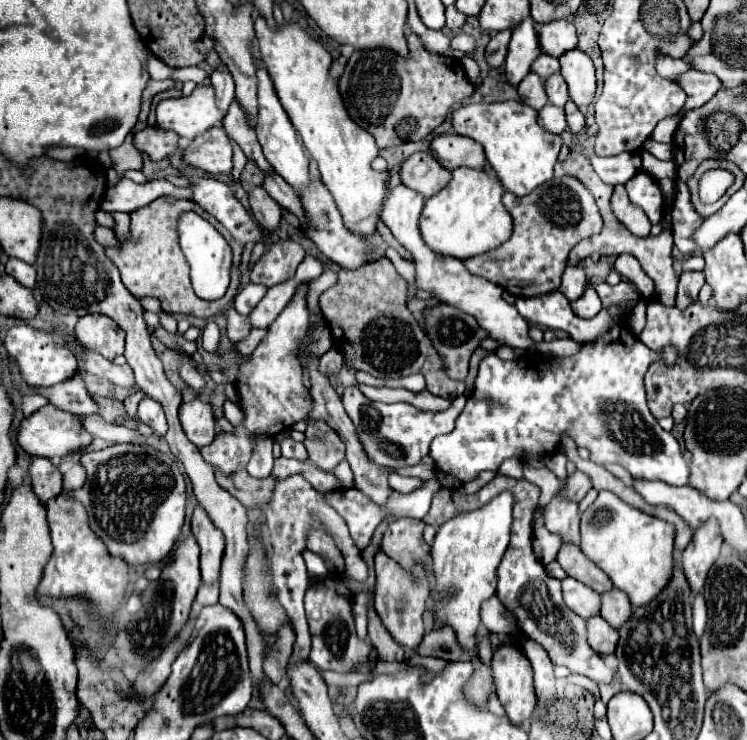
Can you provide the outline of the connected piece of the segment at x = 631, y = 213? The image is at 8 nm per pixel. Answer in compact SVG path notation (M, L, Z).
M616 185L614 187L614 195L610 199L610 207L616 215L616 219L626 227L630 229L632 235L636 237L646 237L650 233L650 223L648 223L648 217L644 215L644 211L640 207L636 207L628 195L626 195L626 189L624 185Z

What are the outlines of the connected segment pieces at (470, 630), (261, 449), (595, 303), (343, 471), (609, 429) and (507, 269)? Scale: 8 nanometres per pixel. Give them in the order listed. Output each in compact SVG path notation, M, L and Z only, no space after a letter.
M502 491L490 503L476 511L464 511L448 519L436 533L432 543L432 559L440 587L456 589L456 599L448 607L436 607L436 615L454 627L458 643L472 649L476 629L480 625L480 603L496 591L496 569L510 541L512 525L512 491Z
M260 439L256 445L256 455L252 455L252 463L248 463L246 471L256 479L264 479L272 473L272 465L272 439Z
M588 287L584 291L584 295L576 301L570 303L572 305L572 311L578 315L578 317L584 317L584 319L590 319L594 317L600 309L602 309L602 303L600 303L600 297L596 295L596 291L592 287Z
M342 461L342 463L334 469L334 475L338 477L340 483L344 483L342 489L350 489L350 487L354 487L354 475L352 475L352 469L348 467L346 461Z
M616 325L594 343L582 345L578 355L564 357L558 363L550 363L550 359L540 353L520 355L514 361L502 361L492 353L480 363L474 393L468 397L462 415L458 415L454 431L432 441L432 459L440 471L450 473L466 483L472 481L480 471L498 471L500 463L508 457L520 459L526 453L544 457L554 453L558 449L560 435L566 431L578 447L586 447L590 451L590 461L598 465L618 463L634 479L664 481L676 487L686 485L690 477L690 465L680 451L676 437L658 425L646 405L642 379L654 359L656 353L644 347L644 343L640 343L626 325Z
M562 177L550 179L526 197L506 193L502 203L514 219L512 237L488 253L464 259L466 269L500 285L514 297L536 297L556 291L570 249L582 239L596 235L602 227L594 197L578 179Z

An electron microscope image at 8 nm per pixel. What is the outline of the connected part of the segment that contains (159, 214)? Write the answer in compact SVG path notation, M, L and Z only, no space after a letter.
M164 195L158 197L156 201L152 201L150 205L132 211L132 225L130 225L130 235L128 241L120 243L118 247L106 247L106 255L112 259L112 263L120 269L122 281L126 285L126 289L136 297L154 297L160 301L162 311L170 313L170 315L192 315L198 319L208 319L216 313L220 313L222 309L228 311L228 337L232 343L244 339L250 333L250 323L246 323L246 319L242 315L238 315L232 309L232 299L238 293L238 285L240 285L240 275L238 275L238 265L240 265L240 255L242 255L242 247L238 243L230 243L234 245L234 265L232 265L232 277L230 277L230 287L226 291L224 297L216 299L216 301L204 301L198 299L192 291L190 285L190 277L188 277L188 267L184 261L184 255L178 247L178 239L176 239L176 219L186 213L186 211L196 211L200 217L208 219L226 239L230 239L228 231L214 219L210 217L204 209L200 209L194 201L190 199L176 199L172 195Z

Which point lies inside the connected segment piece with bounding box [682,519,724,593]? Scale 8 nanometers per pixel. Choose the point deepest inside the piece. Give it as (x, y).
(702, 551)

